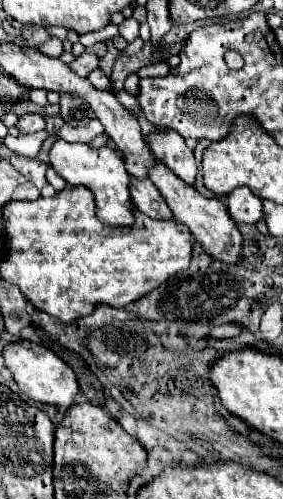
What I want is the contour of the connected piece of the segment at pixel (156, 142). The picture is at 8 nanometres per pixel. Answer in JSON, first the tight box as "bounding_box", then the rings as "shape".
{"bounding_box":[149,129,197,185],"shape":[[[157,129],[157,133],[149,135],[149,143],[151,143],[151,151],[155,153],[155,157],[163,159],[163,163],[175,175],[179,175],[187,185],[195,183],[195,177],[197,177],[195,157],[193,157],[193,151],[187,149],[179,133]]]}

